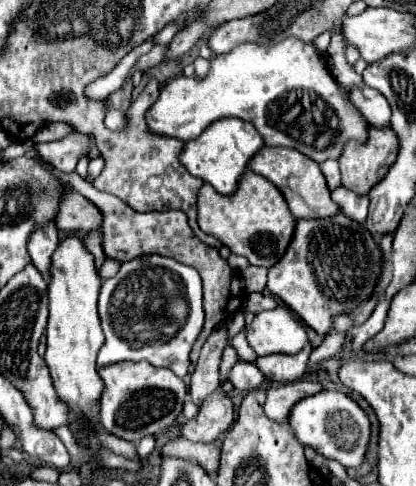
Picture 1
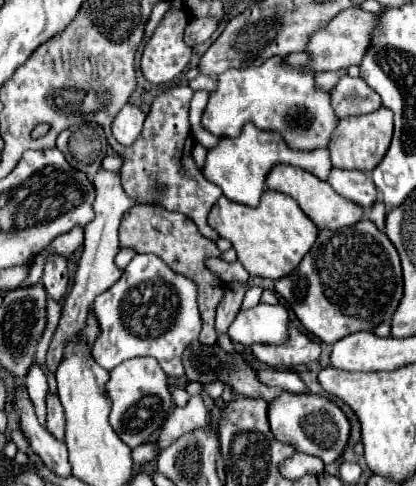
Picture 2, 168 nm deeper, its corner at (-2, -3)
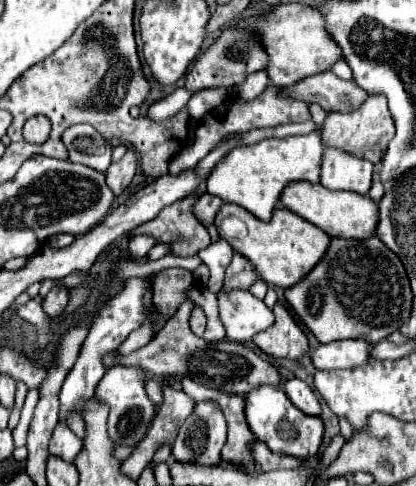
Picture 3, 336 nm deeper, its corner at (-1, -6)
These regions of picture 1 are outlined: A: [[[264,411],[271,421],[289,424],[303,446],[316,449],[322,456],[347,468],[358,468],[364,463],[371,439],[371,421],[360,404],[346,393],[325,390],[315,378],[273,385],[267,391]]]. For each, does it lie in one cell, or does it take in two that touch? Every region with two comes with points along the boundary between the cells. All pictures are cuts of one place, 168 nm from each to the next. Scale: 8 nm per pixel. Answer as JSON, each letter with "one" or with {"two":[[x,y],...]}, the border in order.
{"A":{"two":[[324,390],[302,398],[290,410],[289,423]]}}

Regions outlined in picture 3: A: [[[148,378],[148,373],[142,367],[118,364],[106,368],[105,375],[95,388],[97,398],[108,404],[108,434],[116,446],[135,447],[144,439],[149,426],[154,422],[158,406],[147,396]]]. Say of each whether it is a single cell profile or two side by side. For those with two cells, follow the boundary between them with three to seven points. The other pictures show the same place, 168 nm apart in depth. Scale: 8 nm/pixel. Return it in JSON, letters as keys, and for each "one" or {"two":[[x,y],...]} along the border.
{"A":"one"}

